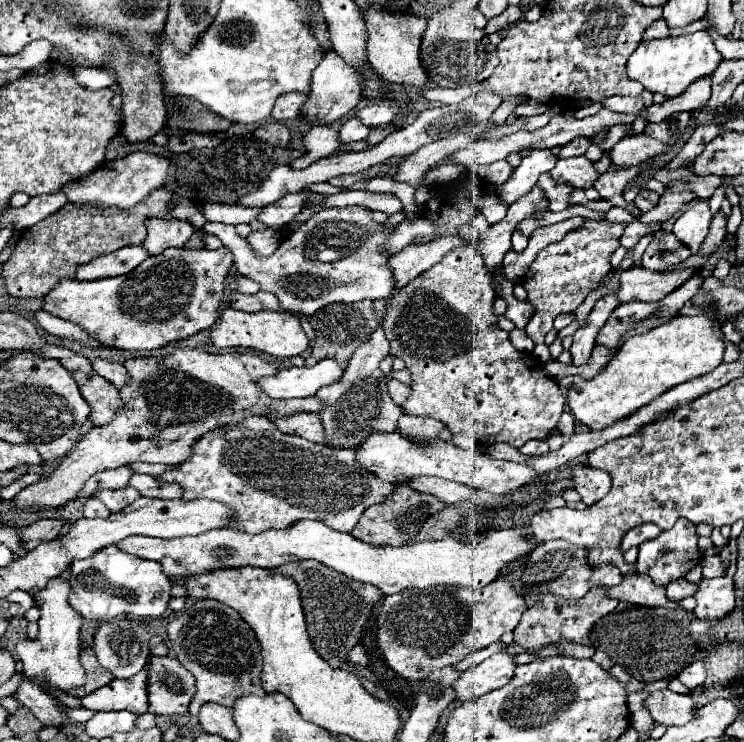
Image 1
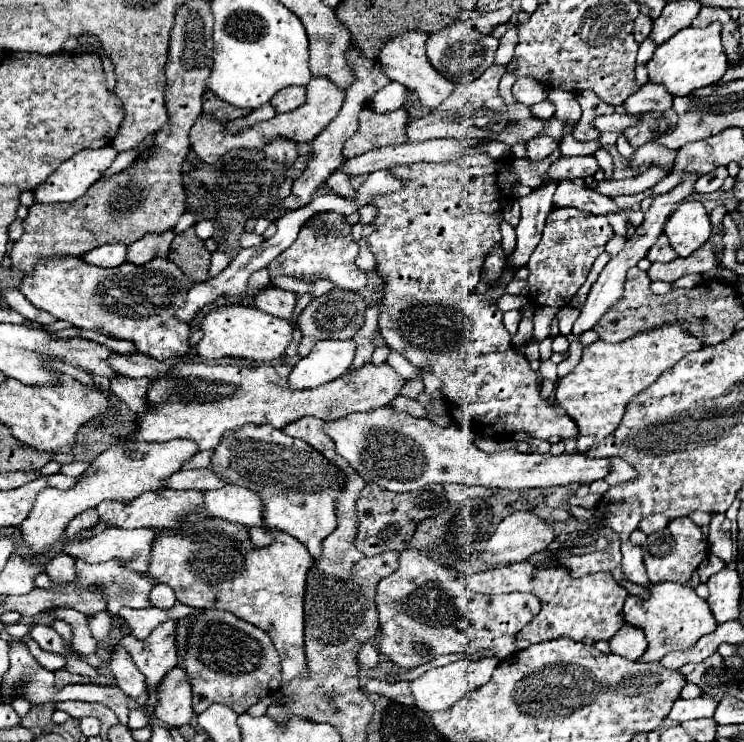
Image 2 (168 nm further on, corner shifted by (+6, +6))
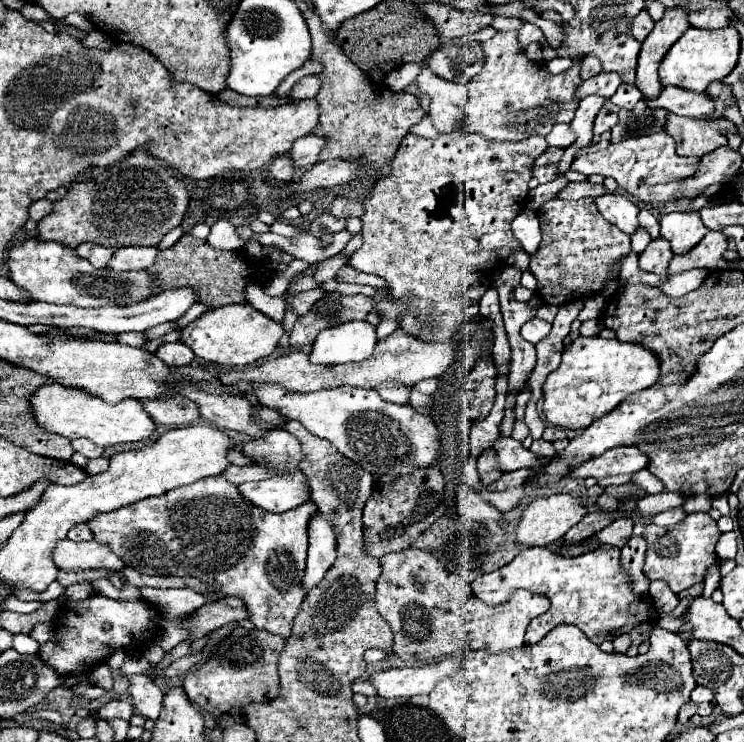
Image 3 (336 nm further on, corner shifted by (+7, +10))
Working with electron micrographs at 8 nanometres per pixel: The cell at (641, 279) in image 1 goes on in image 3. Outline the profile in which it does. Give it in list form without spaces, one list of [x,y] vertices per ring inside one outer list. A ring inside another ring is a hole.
[[[709,231],[703,239],[701,245],[693,247],[689,253],[681,257],[673,257],[669,265],[669,273],[679,273],[687,271],[693,267],[713,267],[721,269],[723,267],[723,253],[727,251],[727,235],[721,231]]]

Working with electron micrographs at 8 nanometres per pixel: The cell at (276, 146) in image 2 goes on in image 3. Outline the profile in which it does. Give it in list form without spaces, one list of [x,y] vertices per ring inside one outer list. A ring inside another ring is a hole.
[[[273,159],[271,161],[271,175],[277,181],[291,181],[293,179],[293,161],[291,159]]]

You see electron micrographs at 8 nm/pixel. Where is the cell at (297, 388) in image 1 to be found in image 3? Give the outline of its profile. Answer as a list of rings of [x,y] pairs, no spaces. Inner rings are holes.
[[[347,321],[319,333],[311,349],[311,361],[319,365],[365,361],[373,353],[377,341],[375,325],[369,321]]]

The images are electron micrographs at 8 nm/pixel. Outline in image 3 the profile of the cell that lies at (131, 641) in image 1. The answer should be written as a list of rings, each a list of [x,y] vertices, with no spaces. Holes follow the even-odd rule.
[[[131,675],[127,681],[129,681],[129,691],[133,697],[135,711],[139,715],[143,715],[145,719],[157,721],[161,717],[161,709],[163,709],[161,689],[145,675]]]

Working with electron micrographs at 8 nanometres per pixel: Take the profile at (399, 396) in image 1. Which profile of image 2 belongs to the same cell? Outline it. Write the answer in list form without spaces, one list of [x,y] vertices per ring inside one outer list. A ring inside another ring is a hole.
[[[412,379],[412,381],[408,381],[408,383],[404,383],[402,385],[402,389],[400,389],[400,395],[404,395],[404,397],[410,397],[410,399],[416,399],[418,397],[418,393],[424,389],[424,385],[422,385],[422,381],[418,381],[418,379]]]

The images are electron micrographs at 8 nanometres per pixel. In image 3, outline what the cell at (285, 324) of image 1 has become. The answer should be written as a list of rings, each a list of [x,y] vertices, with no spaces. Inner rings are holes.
[[[225,305],[219,309],[205,311],[199,319],[189,323],[179,341],[195,351],[197,357],[217,365],[251,365],[273,353],[283,335],[283,325],[259,313],[251,305]]]

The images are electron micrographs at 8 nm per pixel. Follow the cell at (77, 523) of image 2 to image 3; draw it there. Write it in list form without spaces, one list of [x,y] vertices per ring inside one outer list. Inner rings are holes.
[[[77,525],[77,527],[73,527],[69,531],[69,537],[67,539],[71,539],[71,541],[91,541],[93,539],[93,533],[89,531],[87,525]]]

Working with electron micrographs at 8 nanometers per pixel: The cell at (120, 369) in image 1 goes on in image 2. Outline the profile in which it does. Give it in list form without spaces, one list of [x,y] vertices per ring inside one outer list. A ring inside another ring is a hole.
[[[124,375],[110,379],[110,391],[136,413],[144,411],[148,385],[150,383],[146,379],[134,379],[134,377],[124,377]]]

